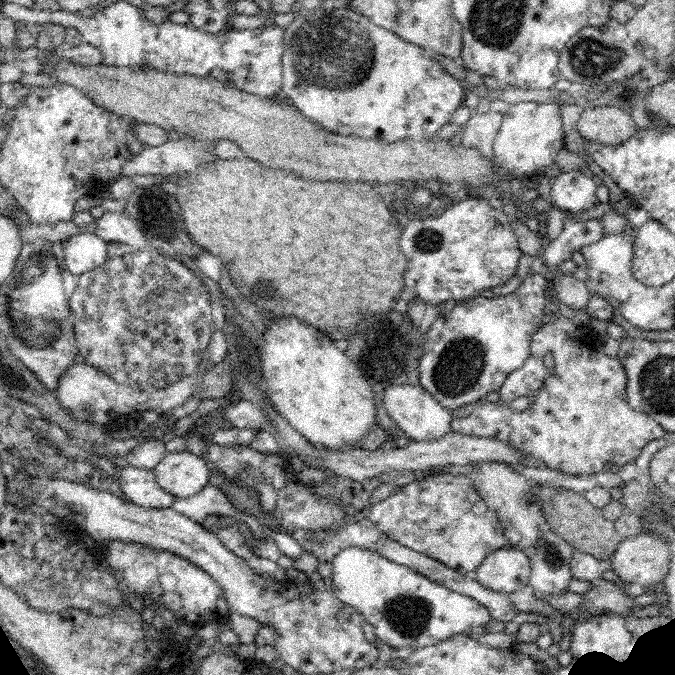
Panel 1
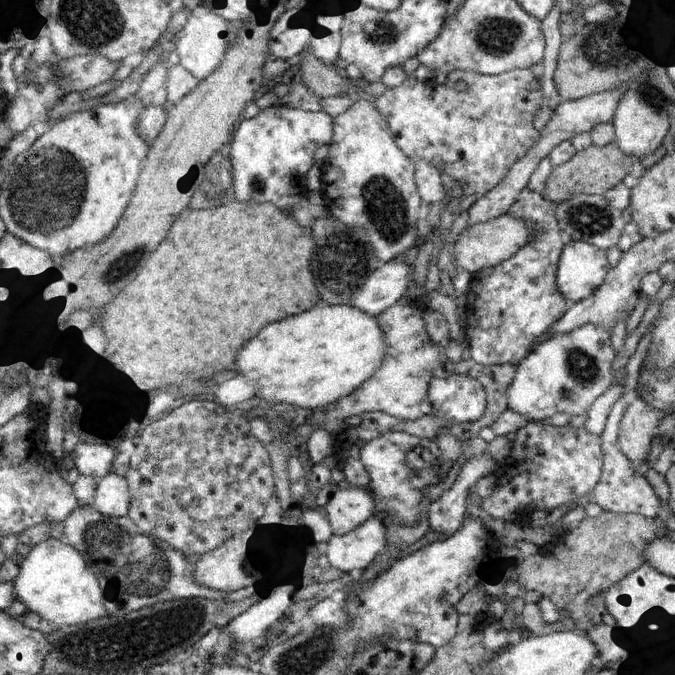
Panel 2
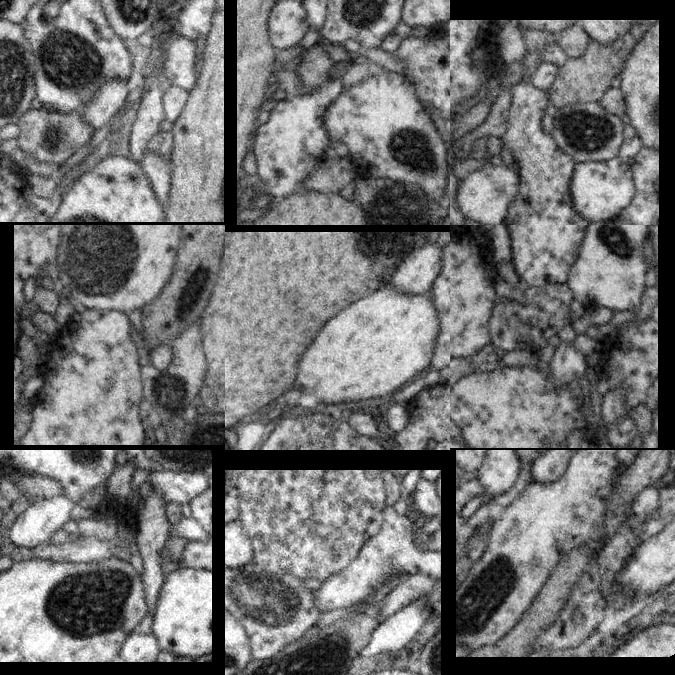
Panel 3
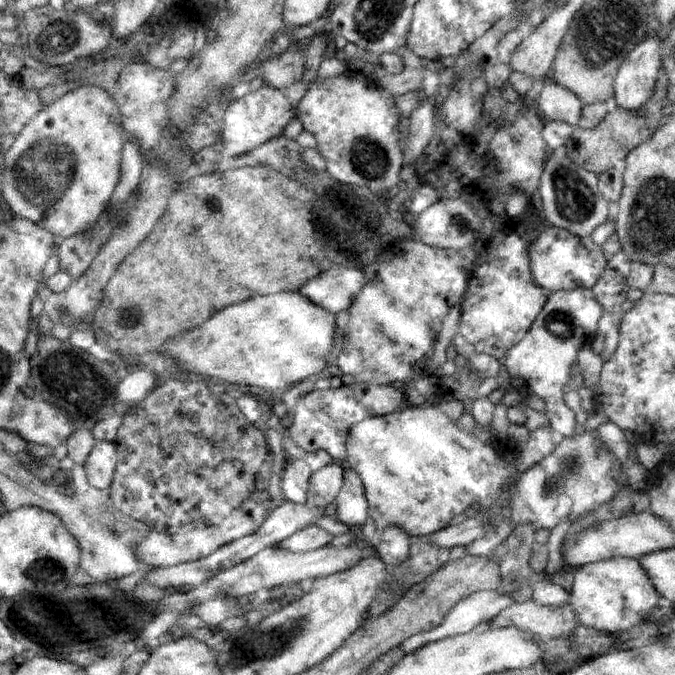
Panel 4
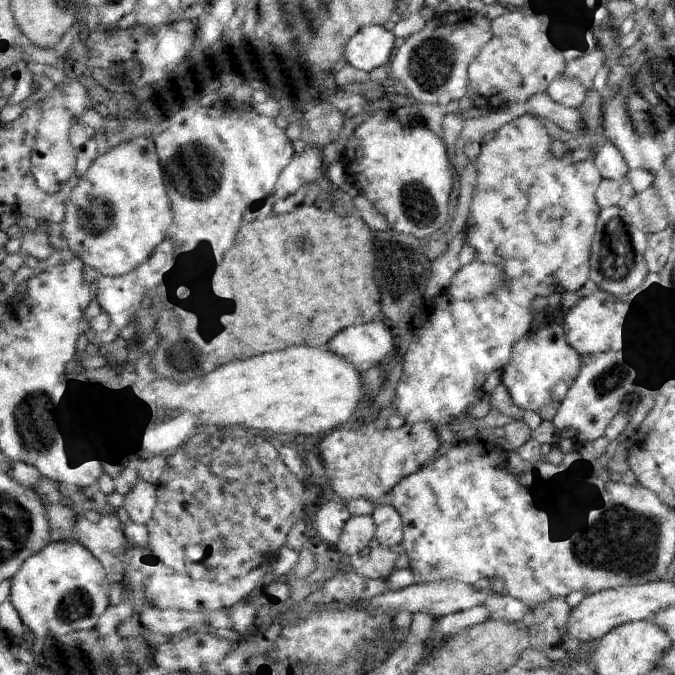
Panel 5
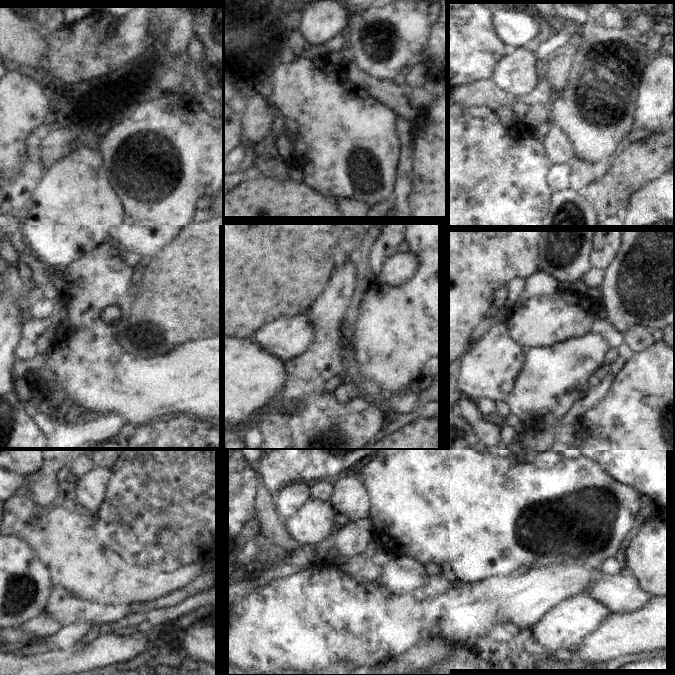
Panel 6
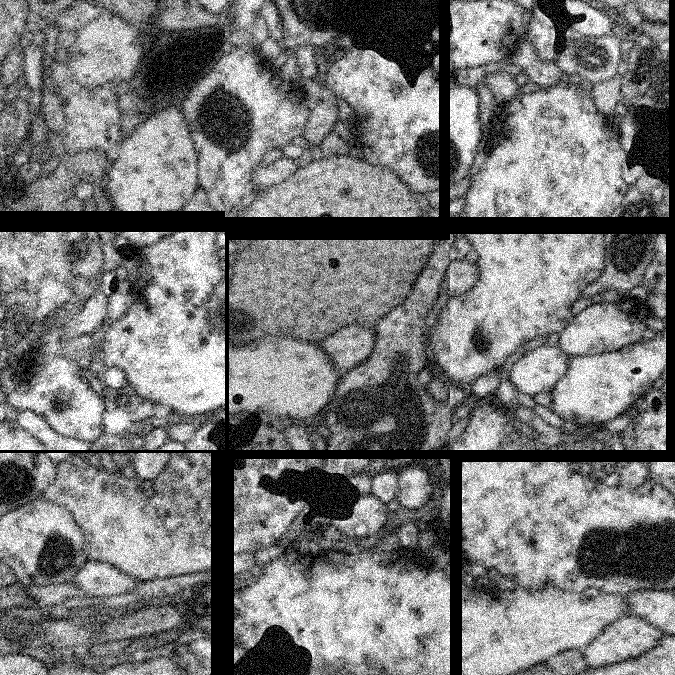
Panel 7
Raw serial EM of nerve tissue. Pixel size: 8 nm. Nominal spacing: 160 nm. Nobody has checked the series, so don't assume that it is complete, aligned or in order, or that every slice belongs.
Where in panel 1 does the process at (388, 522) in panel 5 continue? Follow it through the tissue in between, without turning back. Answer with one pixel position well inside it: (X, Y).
(139, 487)

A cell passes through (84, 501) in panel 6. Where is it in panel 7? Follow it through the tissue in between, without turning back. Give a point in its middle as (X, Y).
(151, 460)

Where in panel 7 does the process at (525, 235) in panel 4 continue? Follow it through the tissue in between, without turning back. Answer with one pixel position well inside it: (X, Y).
(541, 371)

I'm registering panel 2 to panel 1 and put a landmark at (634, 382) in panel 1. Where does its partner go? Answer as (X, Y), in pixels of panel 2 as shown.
(476, 68)

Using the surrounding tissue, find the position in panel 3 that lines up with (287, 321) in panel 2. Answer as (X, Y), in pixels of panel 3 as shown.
(352, 311)

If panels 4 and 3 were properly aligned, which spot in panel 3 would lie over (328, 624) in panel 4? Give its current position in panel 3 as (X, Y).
(518, 575)

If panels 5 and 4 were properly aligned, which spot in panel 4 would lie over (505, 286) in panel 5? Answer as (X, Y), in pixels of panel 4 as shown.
(457, 230)

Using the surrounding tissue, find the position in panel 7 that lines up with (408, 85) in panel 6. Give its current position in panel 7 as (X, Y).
(491, 83)

